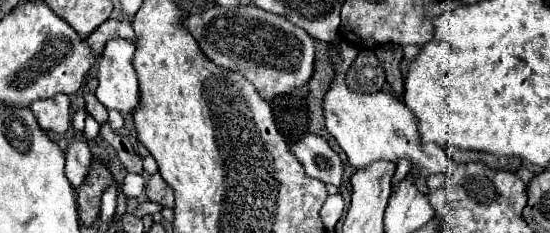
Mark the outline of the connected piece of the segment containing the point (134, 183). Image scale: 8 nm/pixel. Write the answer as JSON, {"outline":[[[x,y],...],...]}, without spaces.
{"outline":[[[126,174],[124,178],[124,186],[122,186],[122,192],[124,196],[130,200],[130,198],[138,198],[144,190],[144,178],[140,174]]]}

